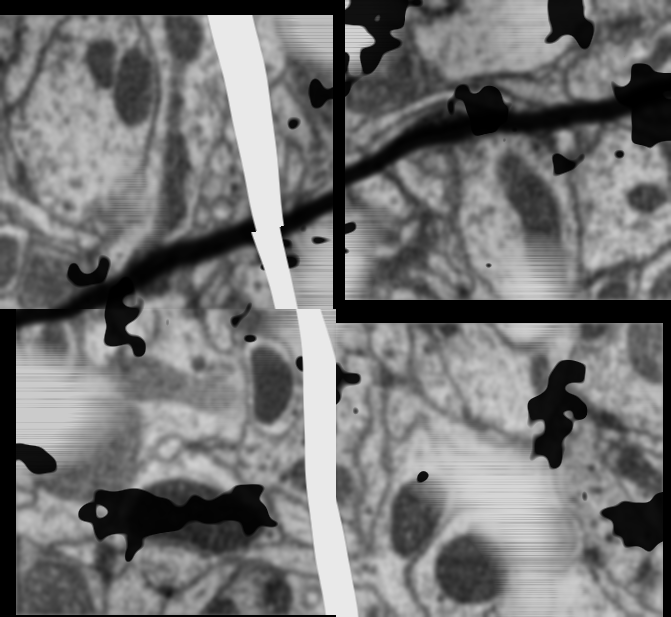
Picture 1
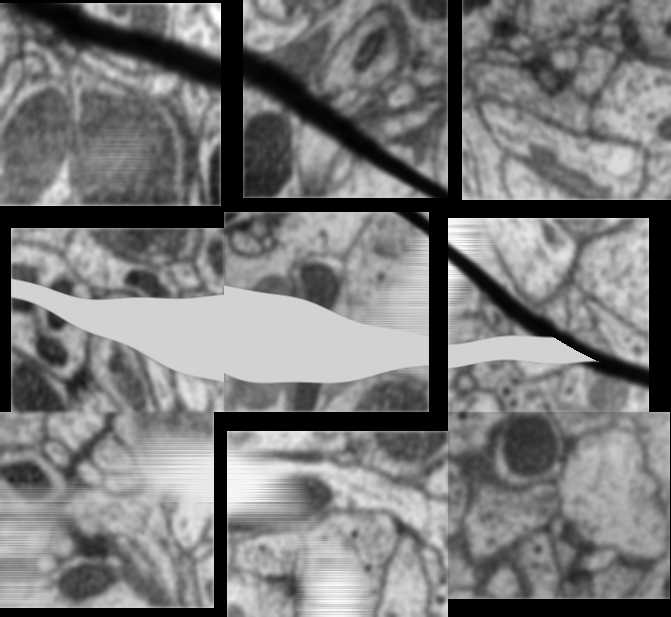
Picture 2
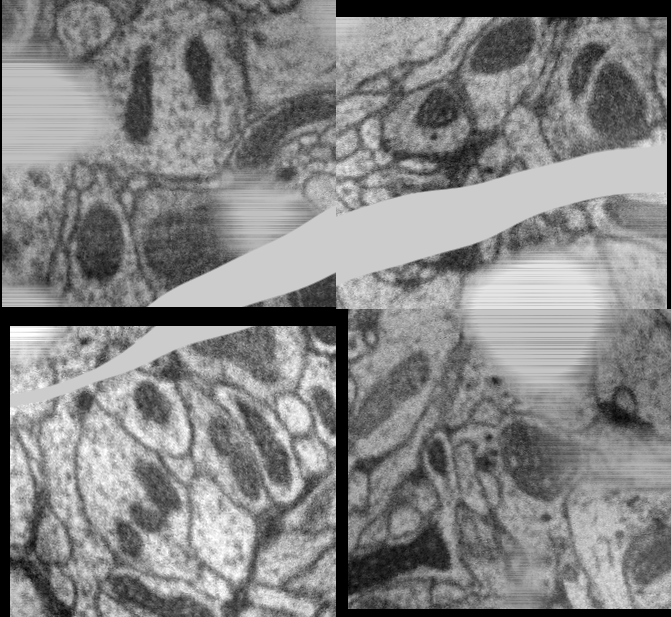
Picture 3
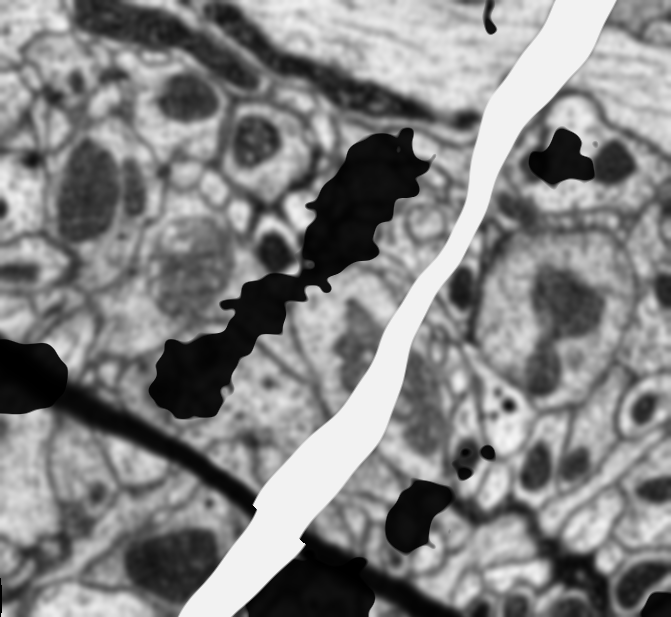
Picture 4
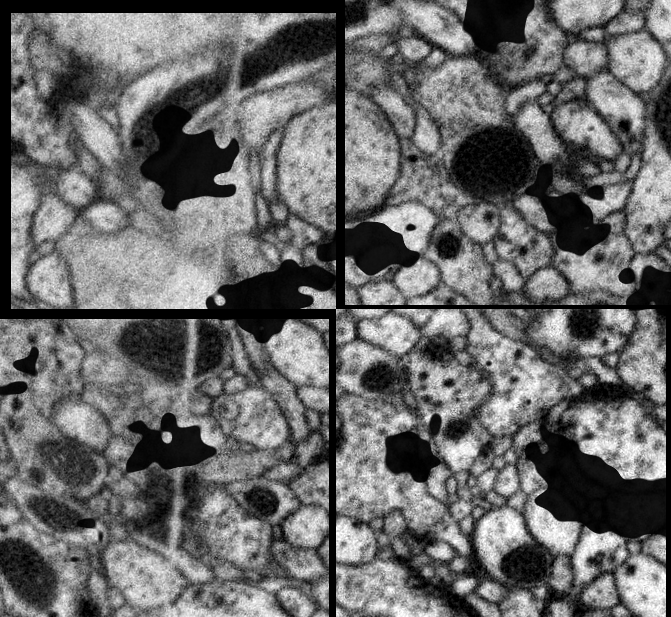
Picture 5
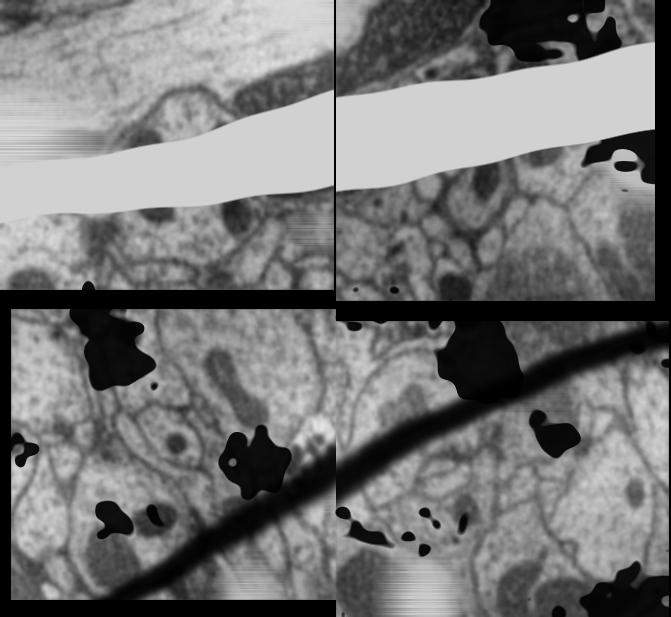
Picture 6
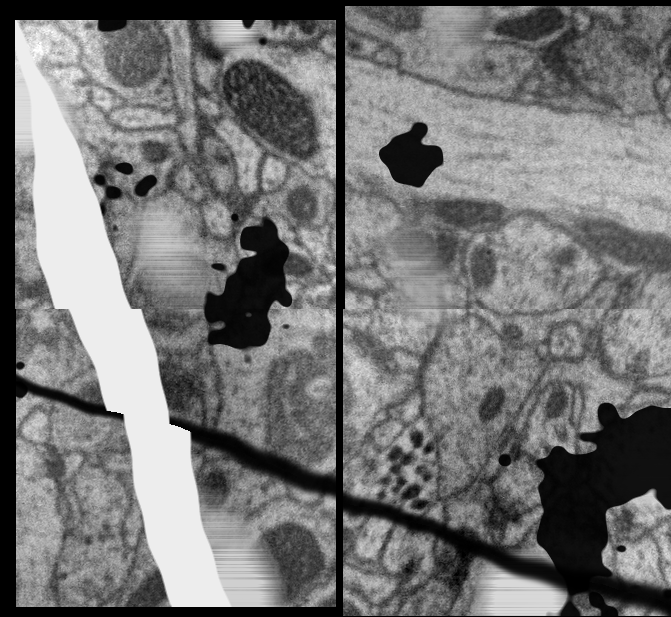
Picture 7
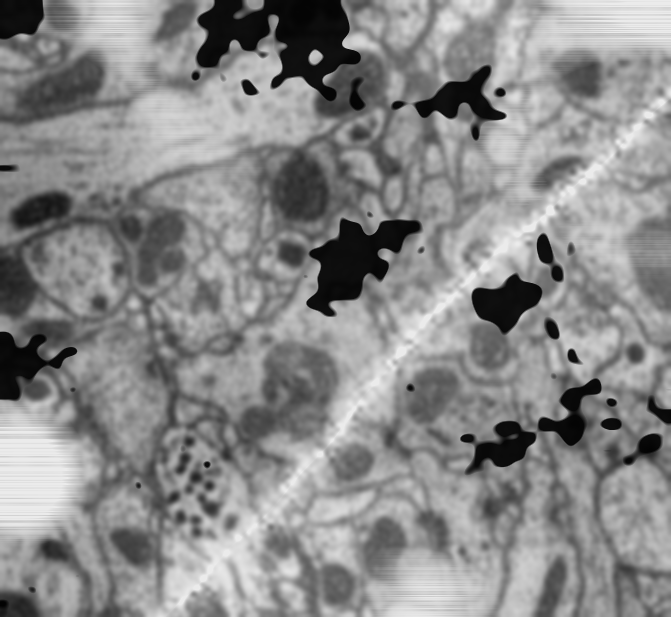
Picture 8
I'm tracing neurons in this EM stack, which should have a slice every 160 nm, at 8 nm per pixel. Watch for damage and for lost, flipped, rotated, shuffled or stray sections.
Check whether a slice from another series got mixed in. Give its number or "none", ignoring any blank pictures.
5

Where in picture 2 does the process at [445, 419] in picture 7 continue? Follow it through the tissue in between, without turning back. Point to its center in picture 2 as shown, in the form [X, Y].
[132, 167]

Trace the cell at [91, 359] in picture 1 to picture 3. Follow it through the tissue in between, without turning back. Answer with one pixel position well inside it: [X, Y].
[313, 459]

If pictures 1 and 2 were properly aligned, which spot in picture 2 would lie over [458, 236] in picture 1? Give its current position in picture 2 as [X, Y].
[479, 135]

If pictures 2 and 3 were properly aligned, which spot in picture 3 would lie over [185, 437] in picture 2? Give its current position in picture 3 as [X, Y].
[314, 502]

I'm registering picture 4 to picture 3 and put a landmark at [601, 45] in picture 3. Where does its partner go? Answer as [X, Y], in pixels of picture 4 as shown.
[95, 129]

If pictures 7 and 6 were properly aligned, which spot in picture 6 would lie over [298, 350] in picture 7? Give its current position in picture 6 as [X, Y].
[427, 401]

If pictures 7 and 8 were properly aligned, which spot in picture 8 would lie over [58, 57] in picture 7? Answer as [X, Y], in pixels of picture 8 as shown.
[540, 47]

